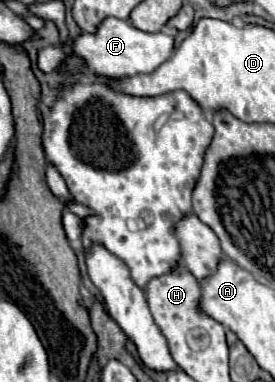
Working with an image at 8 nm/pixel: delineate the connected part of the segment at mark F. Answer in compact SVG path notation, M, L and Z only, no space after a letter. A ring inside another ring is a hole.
M109 17L101 23L97 33L81 33L73 45L73 51L81 55L91 73L101 77L131 77L137 73L153 73L163 61L173 55L175 39L165 33L145 33L133 27L129 21Z

